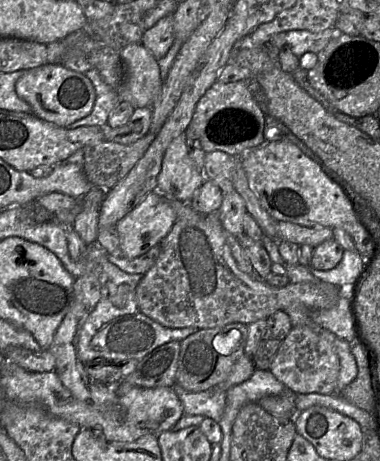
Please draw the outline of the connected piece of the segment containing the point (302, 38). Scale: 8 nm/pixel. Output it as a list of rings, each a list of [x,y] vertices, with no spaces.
[[[335,28],[326,29],[322,32],[311,32],[308,30],[290,30],[280,32],[271,37],[268,44],[282,48],[289,45],[298,57],[296,69],[300,66],[300,57],[306,52],[318,54],[326,44],[336,35]]]

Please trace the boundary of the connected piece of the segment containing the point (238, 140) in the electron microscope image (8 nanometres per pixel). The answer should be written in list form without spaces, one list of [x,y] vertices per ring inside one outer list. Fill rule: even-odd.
[[[244,81],[215,82],[198,101],[190,124],[206,153],[219,150],[231,156],[240,156],[266,141],[265,114]]]

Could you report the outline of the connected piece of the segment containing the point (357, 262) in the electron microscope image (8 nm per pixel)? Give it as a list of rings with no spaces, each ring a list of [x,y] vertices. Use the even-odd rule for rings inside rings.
[[[344,250],[339,264],[331,270],[322,271],[306,267],[309,272],[323,282],[340,287],[342,293],[348,292],[359,276],[364,258],[357,251]]]

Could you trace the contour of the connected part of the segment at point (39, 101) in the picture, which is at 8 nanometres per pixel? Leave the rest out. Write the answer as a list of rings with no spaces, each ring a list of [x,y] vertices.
[[[44,64],[27,69],[16,81],[15,91],[19,98],[30,105],[31,112],[36,117],[59,127],[67,127],[89,115],[96,96],[95,89],[85,74],[61,64]]]

